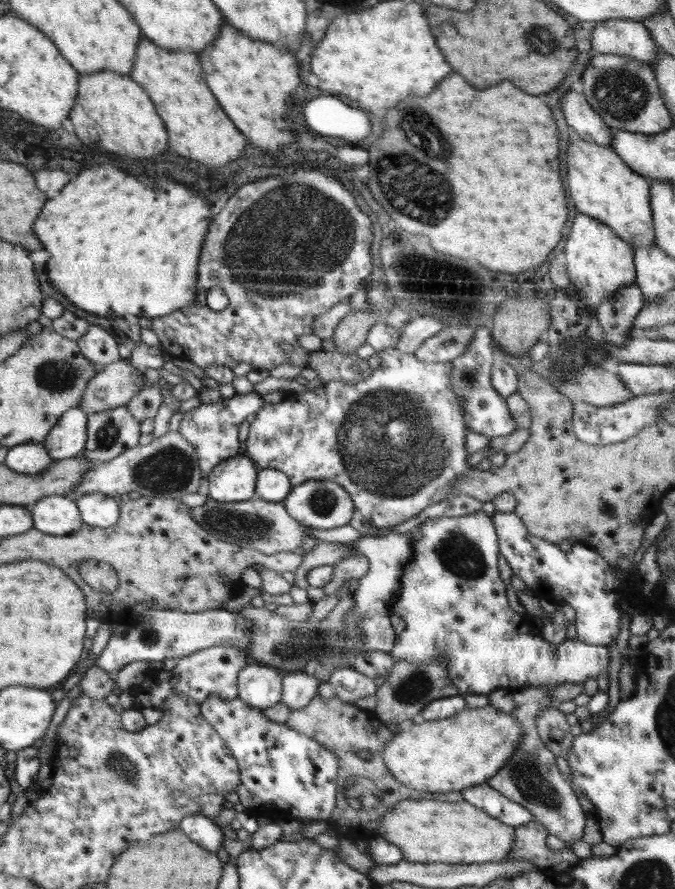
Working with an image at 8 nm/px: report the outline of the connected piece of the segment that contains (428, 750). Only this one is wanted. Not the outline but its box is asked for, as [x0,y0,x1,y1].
[382,704,523,793]

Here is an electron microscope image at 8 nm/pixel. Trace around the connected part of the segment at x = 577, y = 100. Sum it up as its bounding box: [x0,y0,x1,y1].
[562,88,614,147]

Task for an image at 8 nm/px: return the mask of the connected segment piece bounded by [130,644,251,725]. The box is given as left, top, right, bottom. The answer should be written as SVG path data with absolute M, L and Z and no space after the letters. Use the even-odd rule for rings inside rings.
M216 645L195 650L192 654L179 658L172 670L149 670L143 682L130 689L136 699L132 708L145 716L148 725L158 724L162 718L164 701L172 691L178 696L186 696L190 700L199 703L208 698L217 697L224 701L232 701L237 698L237 679L239 672L250 663L251 659L246 650L240 650L237 646Z

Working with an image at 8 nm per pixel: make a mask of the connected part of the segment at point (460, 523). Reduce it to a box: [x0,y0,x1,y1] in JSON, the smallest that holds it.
[389,511,609,695]

